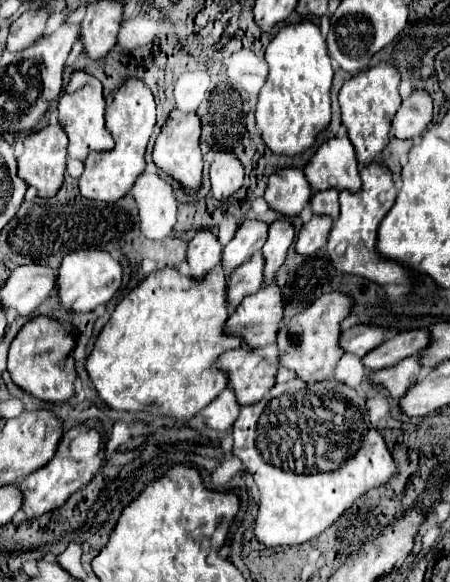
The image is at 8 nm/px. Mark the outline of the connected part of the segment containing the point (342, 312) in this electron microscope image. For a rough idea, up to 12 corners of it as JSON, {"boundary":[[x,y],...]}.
{"boundary":[[332,291],[278,335],[280,365],[306,381],[334,377],[340,325],[354,299]]}

